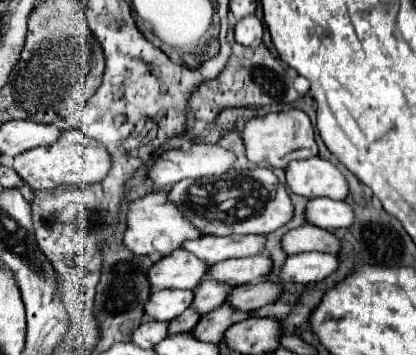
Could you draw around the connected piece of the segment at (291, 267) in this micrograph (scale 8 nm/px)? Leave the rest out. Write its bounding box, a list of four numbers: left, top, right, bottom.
[281,252,339,282]

